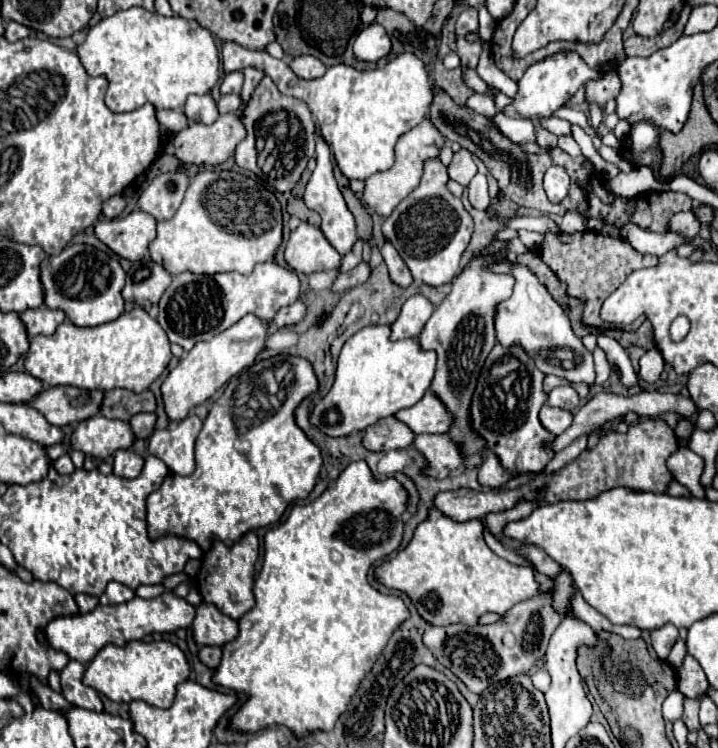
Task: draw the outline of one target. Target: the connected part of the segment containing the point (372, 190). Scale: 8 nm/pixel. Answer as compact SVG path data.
M423 118L423 122L419 126L405 132L399 138L397 146L395 146L395 164L393 164L393 168L389 168L385 172L379 172L379 174L373 174L365 180L365 190L363 190L365 206L371 208L379 216L389 216L395 210L395 206L419 186L421 174L423 174L423 160L425 158L437 158L439 148L443 144L445 144L445 138L433 128L429 118Z

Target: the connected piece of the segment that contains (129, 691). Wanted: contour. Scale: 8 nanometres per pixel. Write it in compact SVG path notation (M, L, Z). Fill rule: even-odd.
M131 640L125 646L107 644L97 656L87 664L83 674L83 684L95 688L99 694L113 702L133 702L143 700L157 708L169 708L173 704L175 688L179 682L187 680L189 664L185 654L171 642L141 642Z

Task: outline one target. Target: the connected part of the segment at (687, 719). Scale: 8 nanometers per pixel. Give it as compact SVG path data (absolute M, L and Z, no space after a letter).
M685 699L682 719L689 731L701 729L699 722L699 703L695 703L693 699Z

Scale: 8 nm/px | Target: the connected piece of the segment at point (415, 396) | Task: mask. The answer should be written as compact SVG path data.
M367 326L345 342L337 358L335 382L309 414L309 422L323 434L339 438L365 430L397 410L415 406L427 392L435 372L435 352L421 350L417 338L391 342L389 334L389 326Z

